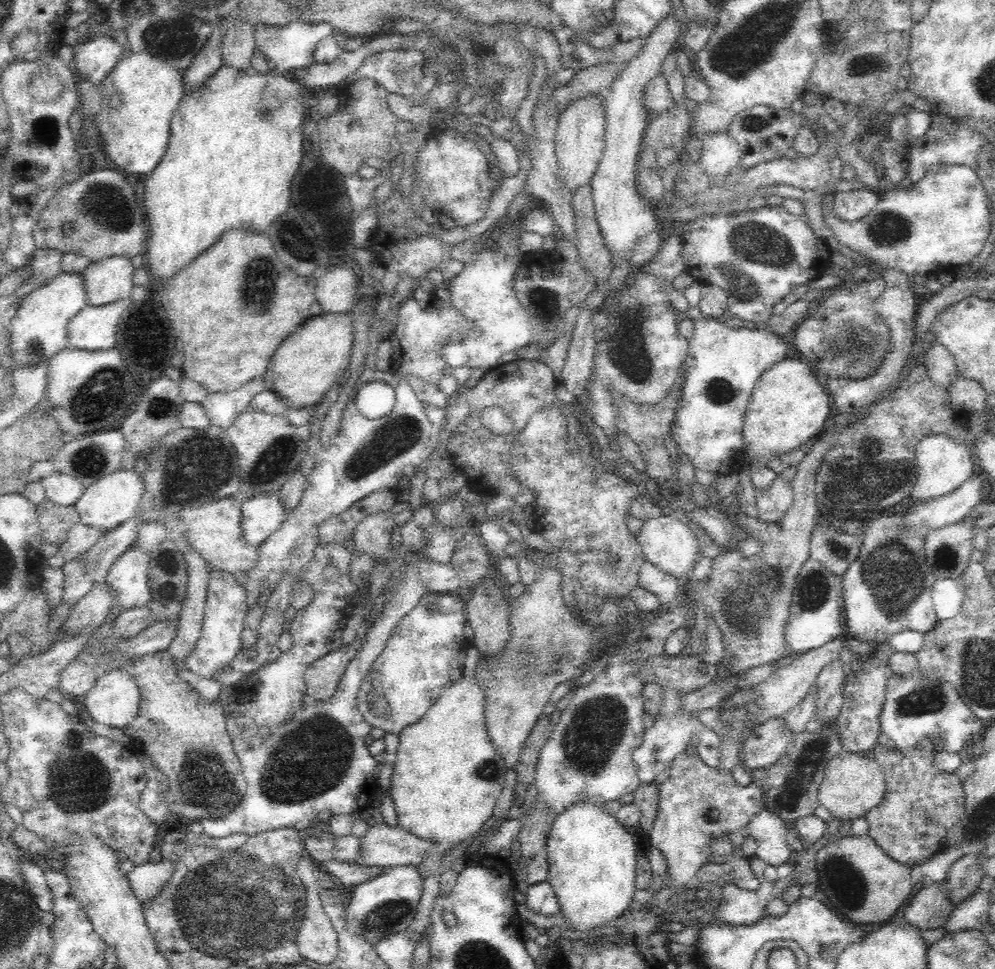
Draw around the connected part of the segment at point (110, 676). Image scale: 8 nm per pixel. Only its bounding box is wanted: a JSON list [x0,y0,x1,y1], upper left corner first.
[84,672,140,730]

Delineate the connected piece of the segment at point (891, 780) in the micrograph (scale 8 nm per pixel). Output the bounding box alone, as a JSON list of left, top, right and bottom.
[866,738,966,868]

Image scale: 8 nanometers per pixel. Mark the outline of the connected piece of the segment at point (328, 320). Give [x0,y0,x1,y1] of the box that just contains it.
[262,314,352,410]

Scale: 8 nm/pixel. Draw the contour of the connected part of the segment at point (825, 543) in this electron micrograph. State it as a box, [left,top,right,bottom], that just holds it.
[810,528,864,576]

